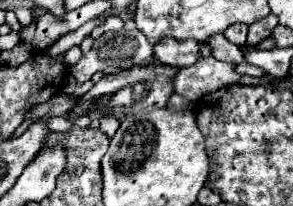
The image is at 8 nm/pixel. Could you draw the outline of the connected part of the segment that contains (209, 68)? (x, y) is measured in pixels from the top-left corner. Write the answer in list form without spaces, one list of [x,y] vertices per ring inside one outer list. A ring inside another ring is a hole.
[[[200,58],[194,66],[178,70],[174,78],[174,90],[176,94],[188,98],[190,102],[198,102],[200,96],[212,94],[218,88],[232,86],[232,84],[264,84],[272,86],[268,78],[250,78],[240,76],[234,72],[232,64],[220,62],[216,58]]]

